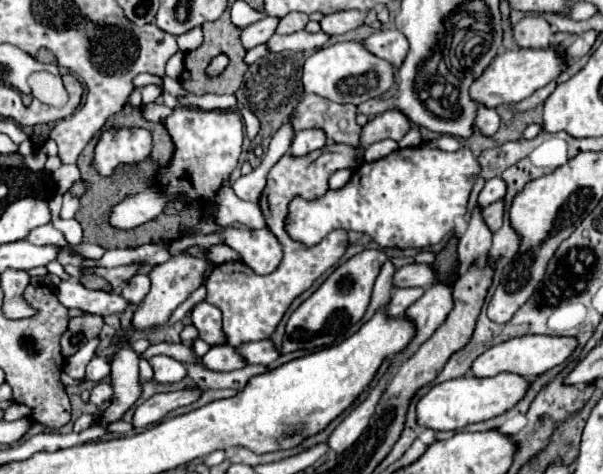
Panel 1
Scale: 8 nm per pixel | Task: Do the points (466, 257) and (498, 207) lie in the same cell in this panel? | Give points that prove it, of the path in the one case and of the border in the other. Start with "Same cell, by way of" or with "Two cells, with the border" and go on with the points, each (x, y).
Two cells, with the border (481, 209), (483, 223), (486, 223), (486, 226), (490, 229), (490, 232), (493, 233)

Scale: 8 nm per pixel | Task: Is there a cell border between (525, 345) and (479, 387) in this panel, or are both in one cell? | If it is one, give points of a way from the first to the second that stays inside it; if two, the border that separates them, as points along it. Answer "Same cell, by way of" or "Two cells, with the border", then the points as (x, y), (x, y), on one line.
Two cells, with the border (469, 374), (478, 378), (489, 378), (509, 372), (523, 376), (523, 379), (530, 381)

